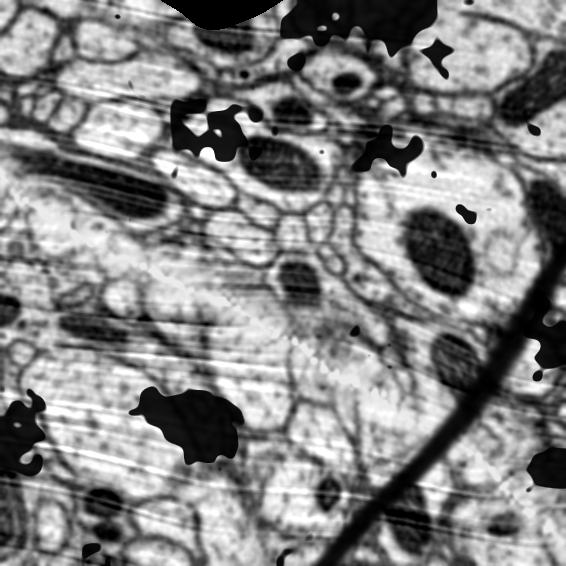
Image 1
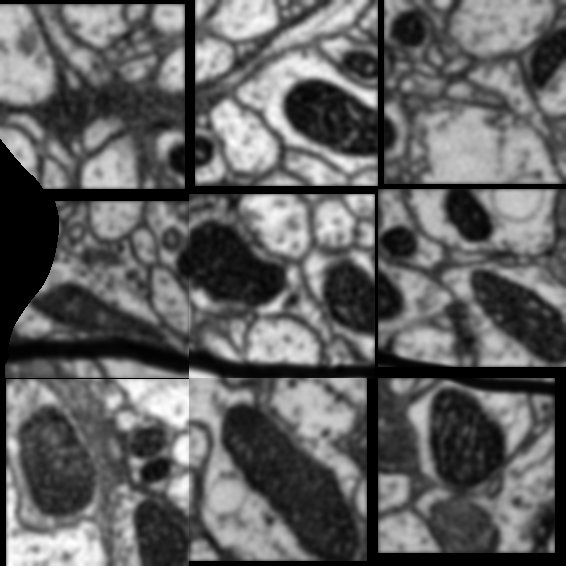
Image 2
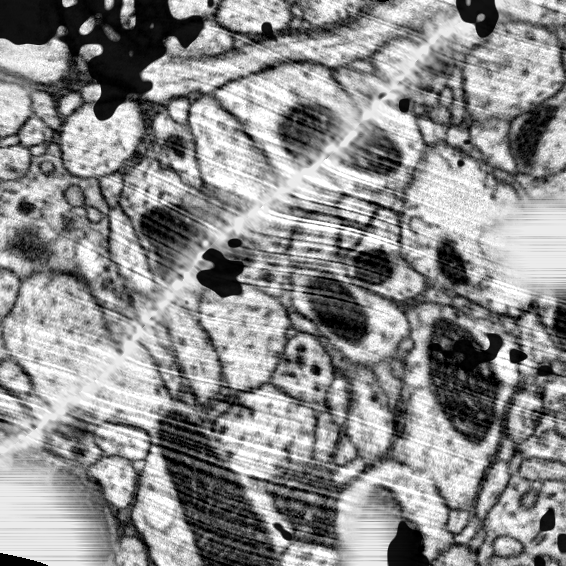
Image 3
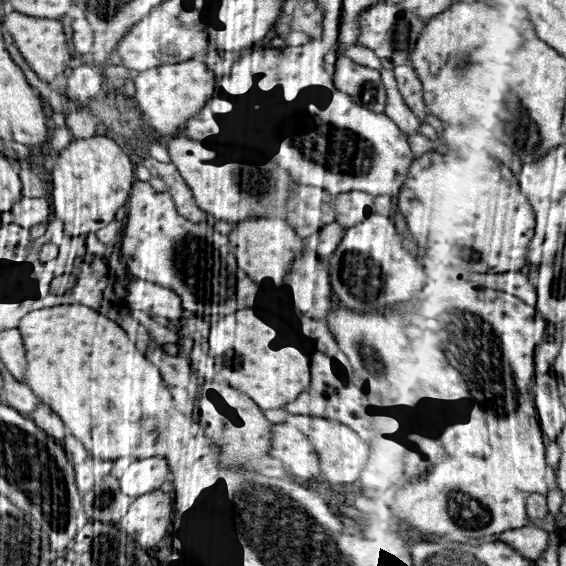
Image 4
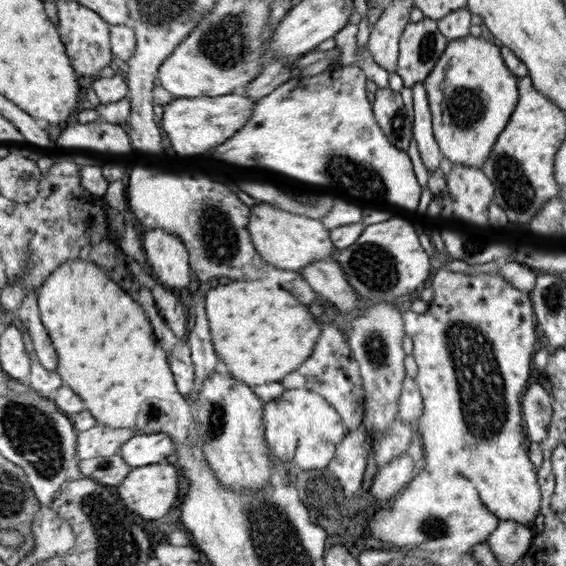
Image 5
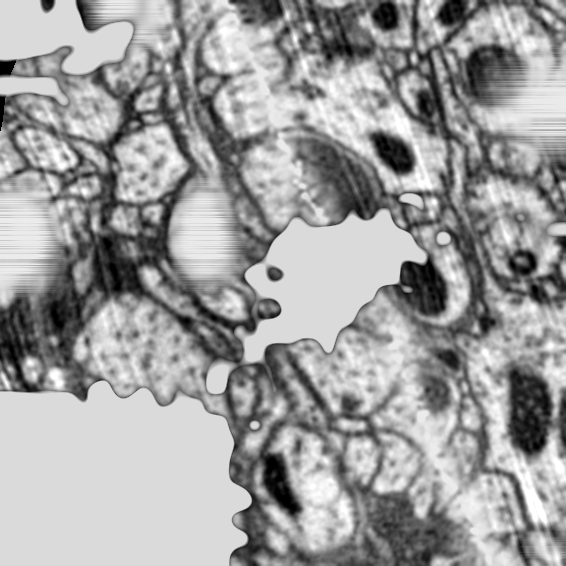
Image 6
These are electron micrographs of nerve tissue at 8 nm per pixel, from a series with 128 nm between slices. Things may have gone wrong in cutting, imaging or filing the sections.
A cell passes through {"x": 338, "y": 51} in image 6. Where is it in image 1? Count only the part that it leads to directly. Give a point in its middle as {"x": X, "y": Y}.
{"x": 294, "y": 173}

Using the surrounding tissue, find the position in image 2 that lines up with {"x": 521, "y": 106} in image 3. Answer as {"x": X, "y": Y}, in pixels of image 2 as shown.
{"x": 527, "y": 52}

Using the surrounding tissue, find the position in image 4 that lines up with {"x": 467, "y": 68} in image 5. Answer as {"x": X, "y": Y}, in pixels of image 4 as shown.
{"x": 462, "y": 37}

